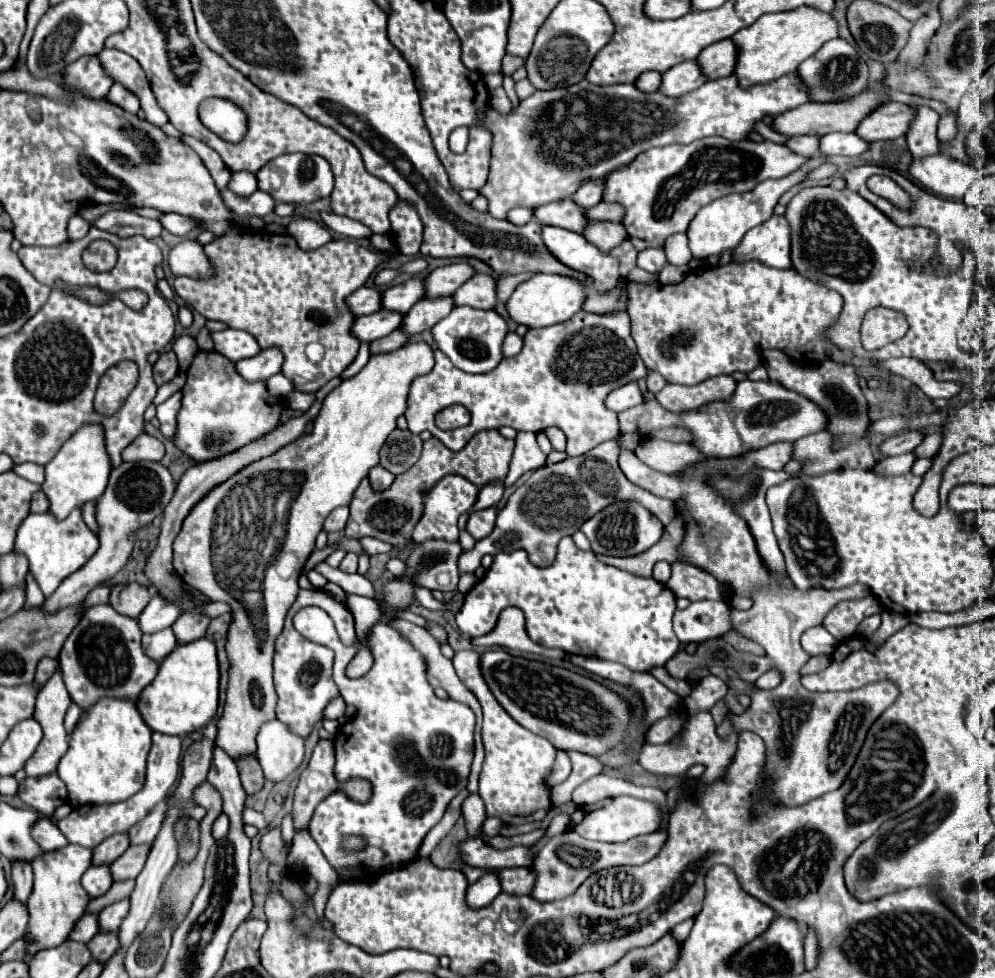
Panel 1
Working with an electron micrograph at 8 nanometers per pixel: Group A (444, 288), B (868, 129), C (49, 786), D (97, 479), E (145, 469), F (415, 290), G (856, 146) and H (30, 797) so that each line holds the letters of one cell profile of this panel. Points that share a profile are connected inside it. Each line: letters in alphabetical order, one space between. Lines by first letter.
A
B
C H
D
E
F
G

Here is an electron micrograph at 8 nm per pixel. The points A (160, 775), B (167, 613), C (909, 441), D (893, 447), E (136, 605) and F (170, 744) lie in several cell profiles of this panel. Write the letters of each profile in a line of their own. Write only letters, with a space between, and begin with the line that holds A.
A F
B
C D
E

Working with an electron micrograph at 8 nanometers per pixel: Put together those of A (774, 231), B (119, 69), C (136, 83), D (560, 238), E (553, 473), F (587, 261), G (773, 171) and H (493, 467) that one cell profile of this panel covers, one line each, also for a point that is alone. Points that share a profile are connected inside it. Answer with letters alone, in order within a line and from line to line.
A
B C
D F
E
G
H

